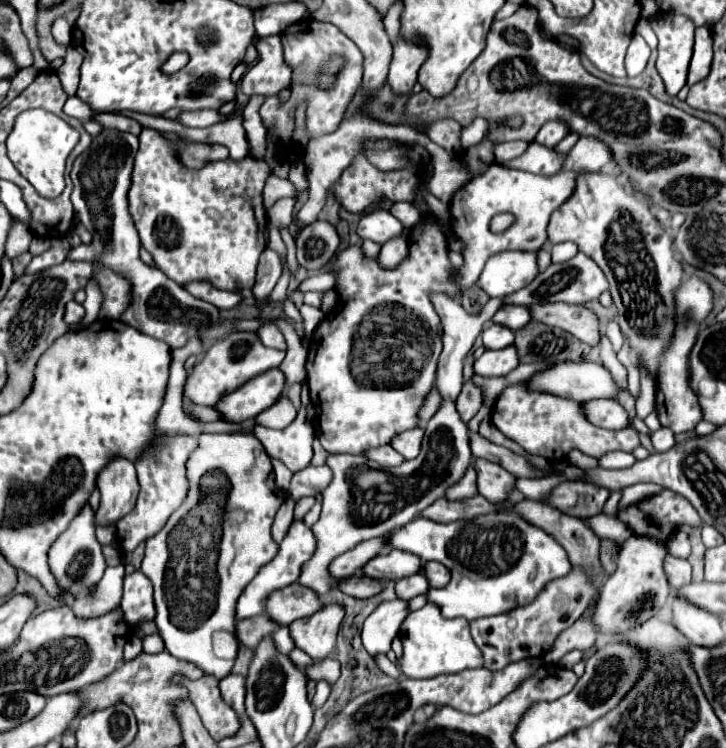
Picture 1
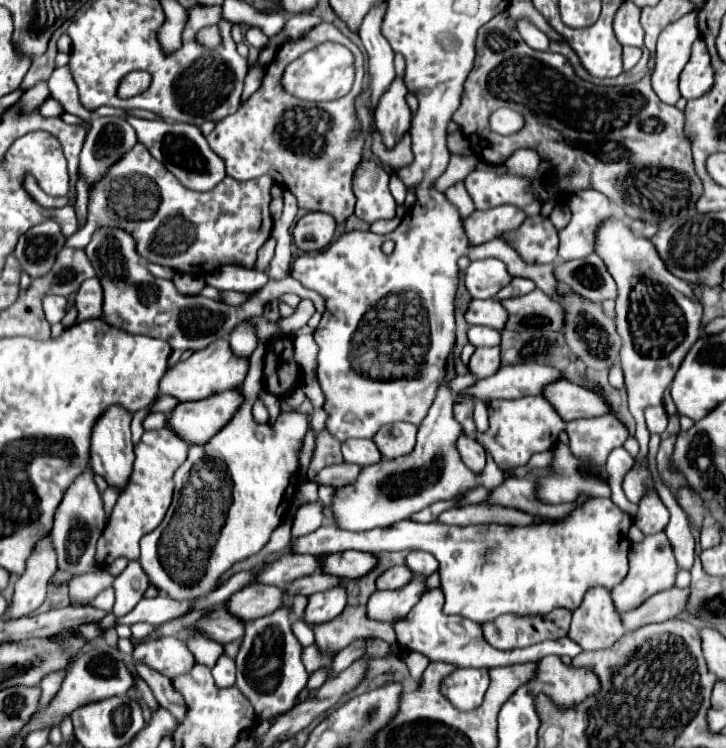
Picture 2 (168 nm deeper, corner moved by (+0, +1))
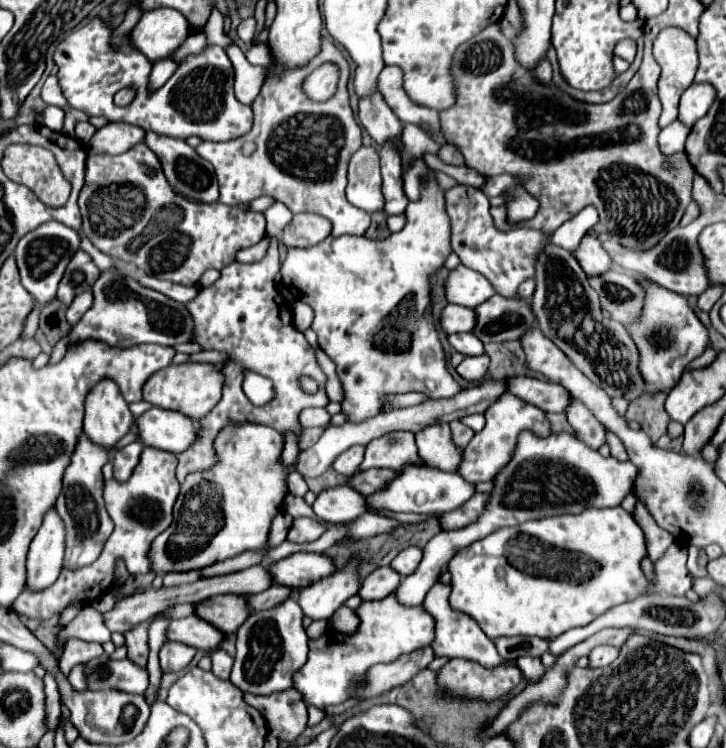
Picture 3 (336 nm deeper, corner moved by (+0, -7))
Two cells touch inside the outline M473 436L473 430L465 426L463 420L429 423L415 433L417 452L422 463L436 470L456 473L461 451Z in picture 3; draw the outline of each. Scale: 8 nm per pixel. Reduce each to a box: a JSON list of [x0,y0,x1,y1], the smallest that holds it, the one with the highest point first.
[[450,420,473,448],[415,423,461,473]]

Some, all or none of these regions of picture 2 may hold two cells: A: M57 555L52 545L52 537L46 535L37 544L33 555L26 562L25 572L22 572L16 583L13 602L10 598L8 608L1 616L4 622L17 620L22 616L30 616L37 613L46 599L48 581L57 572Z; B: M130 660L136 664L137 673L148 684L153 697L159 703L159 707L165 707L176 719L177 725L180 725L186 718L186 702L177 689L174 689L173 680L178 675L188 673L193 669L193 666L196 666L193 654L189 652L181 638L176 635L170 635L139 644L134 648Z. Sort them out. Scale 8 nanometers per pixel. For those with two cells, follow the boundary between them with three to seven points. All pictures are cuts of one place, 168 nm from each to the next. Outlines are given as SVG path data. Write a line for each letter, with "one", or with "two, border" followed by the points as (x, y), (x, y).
A: one
B: two, border (135, 663), (143, 663), (172, 681)

